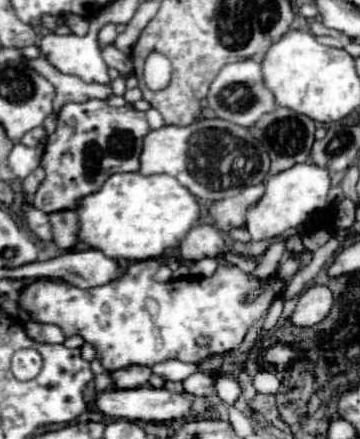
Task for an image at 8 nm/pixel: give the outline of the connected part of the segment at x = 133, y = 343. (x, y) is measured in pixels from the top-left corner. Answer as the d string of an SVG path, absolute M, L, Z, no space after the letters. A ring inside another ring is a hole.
M156 259L134 261L118 265L124 273L108 285L80 289L66 281L38 279L20 293L22 305L38 313L40 323L54 323L62 327L64 335L82 335L94 345L106 371L126 367L130 363L148 365L164 359L178 359L184 363L204 363L212 355L224 355L238 349L248 329L264 317L272 299L282 289L282 279L256 279L236 265L218 265L212 277L178 277L166 283L152 279L156 273ZM260 289L252 301L248 295ZM196 337L208 337L208 345L198 345Z

